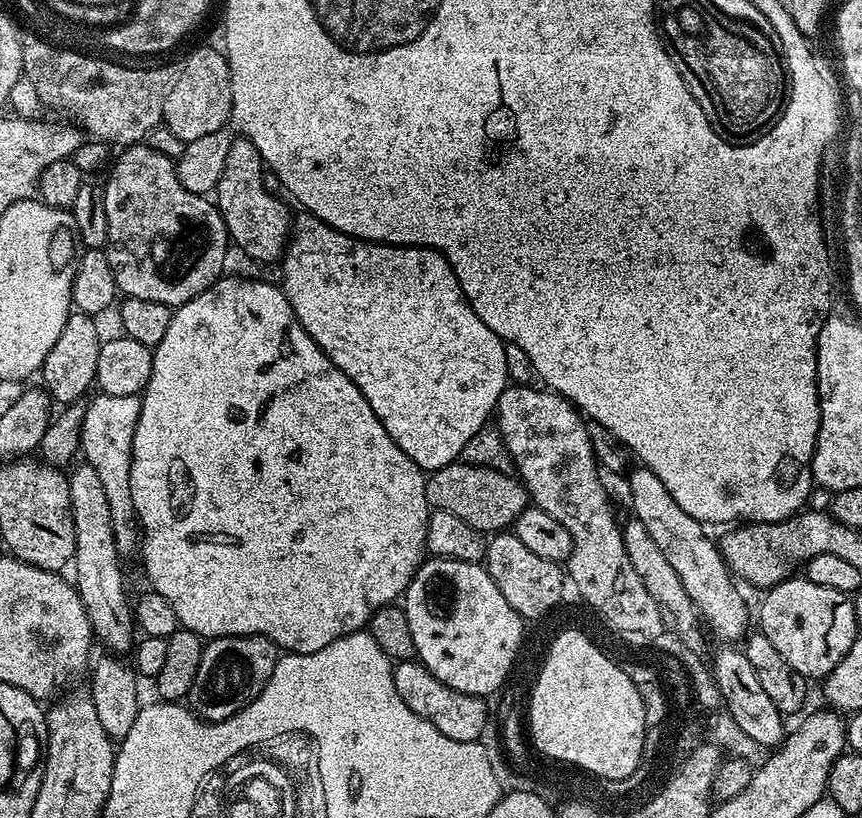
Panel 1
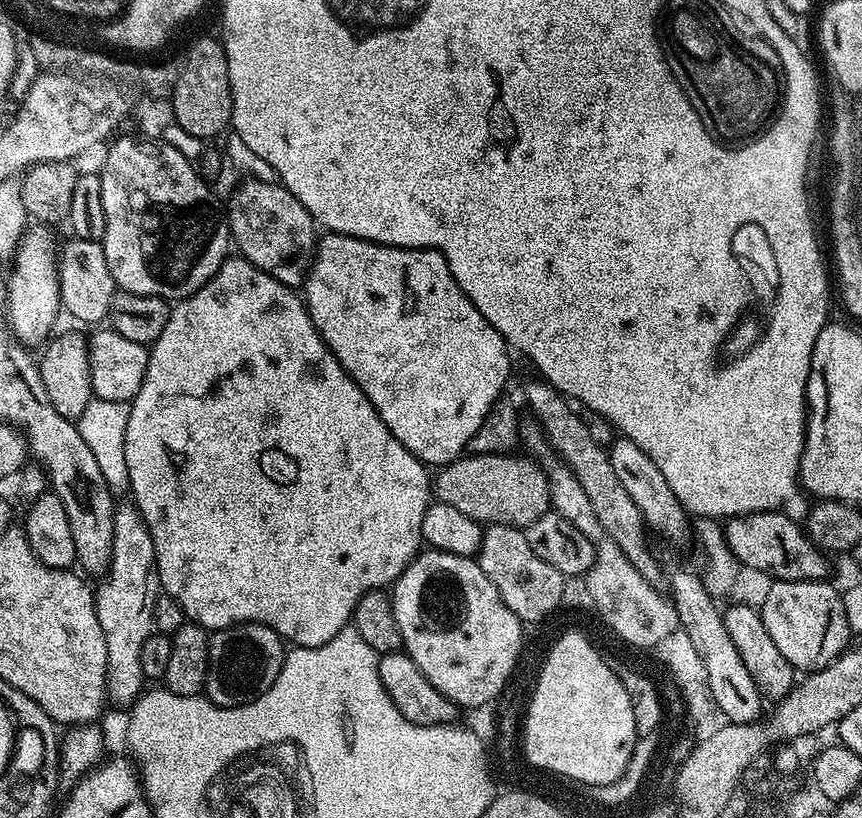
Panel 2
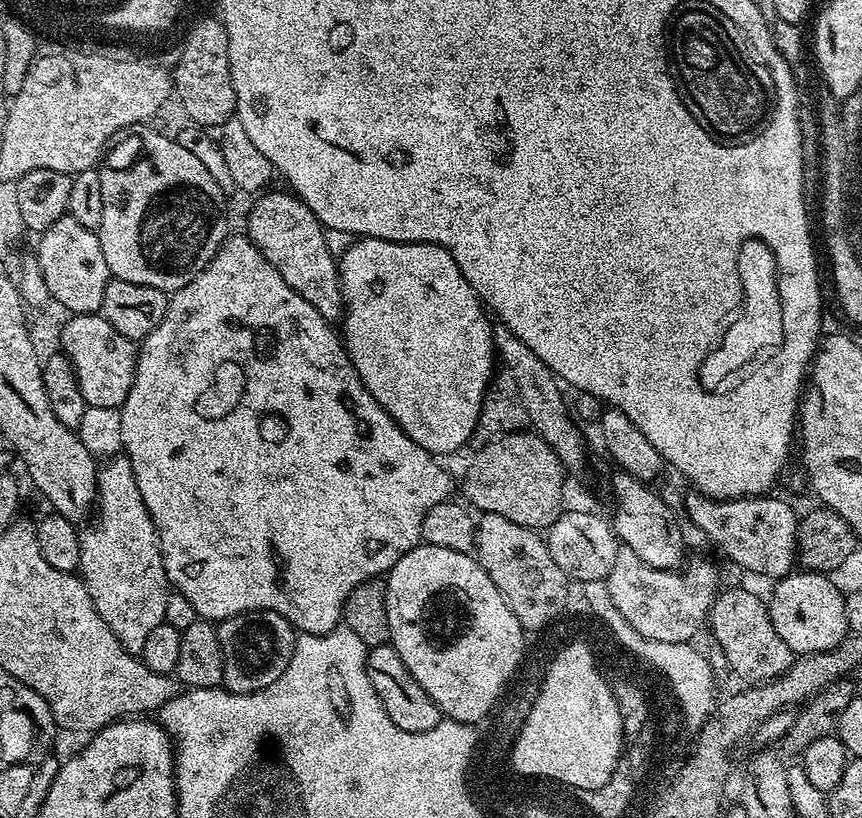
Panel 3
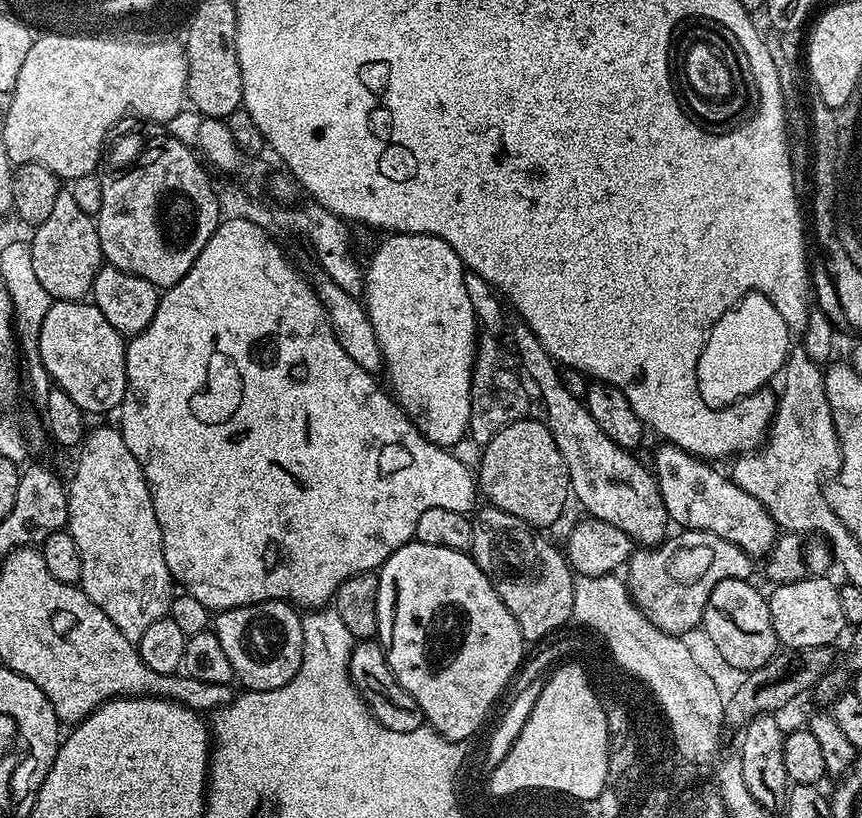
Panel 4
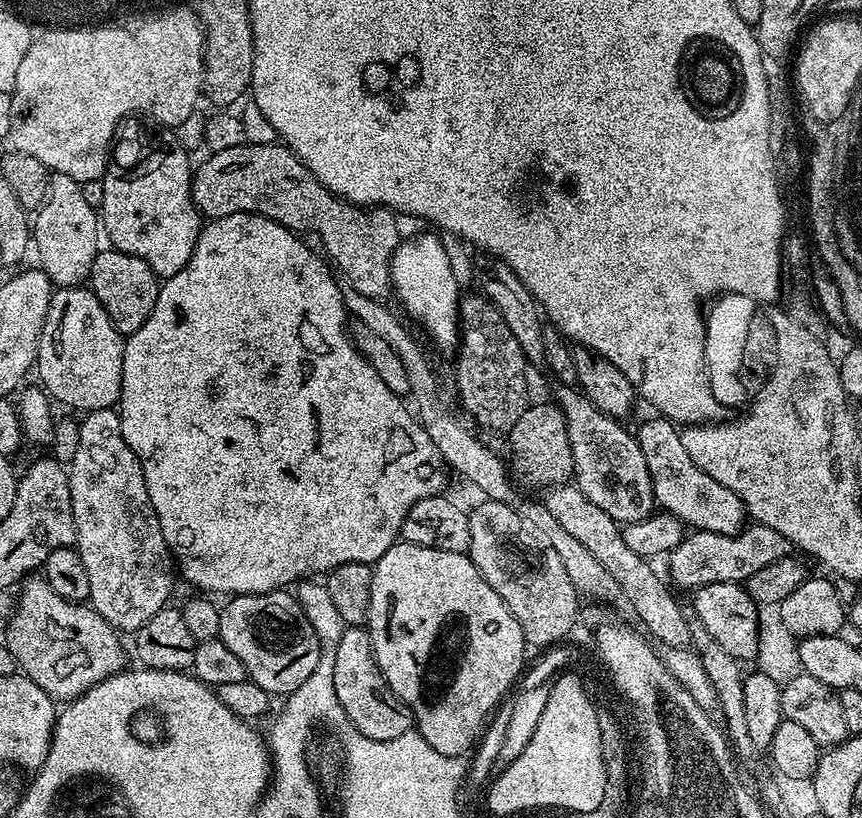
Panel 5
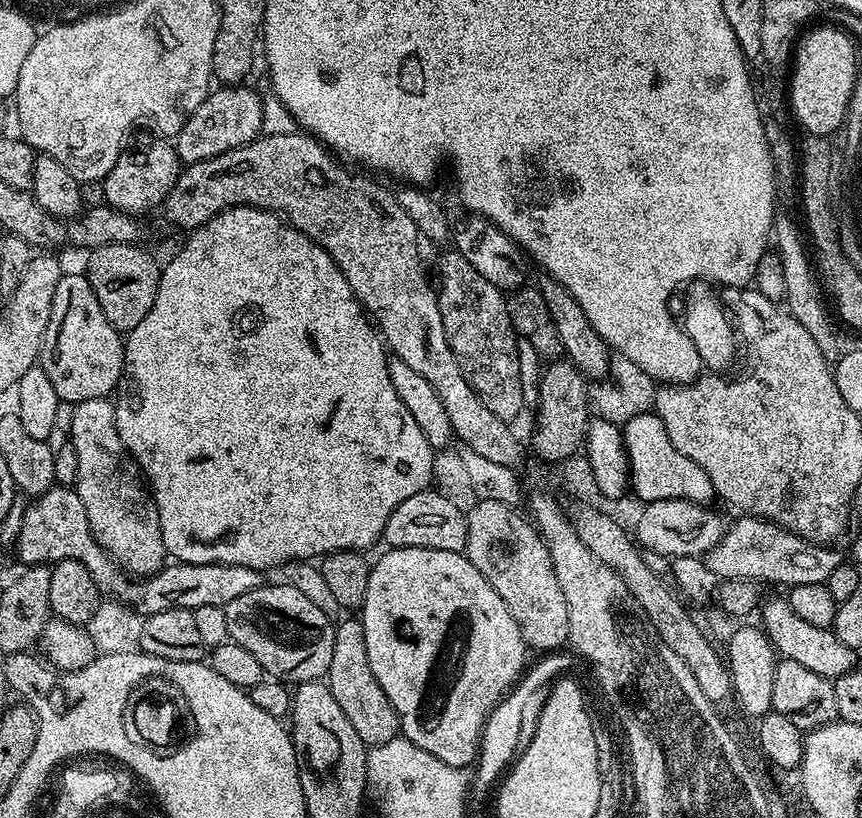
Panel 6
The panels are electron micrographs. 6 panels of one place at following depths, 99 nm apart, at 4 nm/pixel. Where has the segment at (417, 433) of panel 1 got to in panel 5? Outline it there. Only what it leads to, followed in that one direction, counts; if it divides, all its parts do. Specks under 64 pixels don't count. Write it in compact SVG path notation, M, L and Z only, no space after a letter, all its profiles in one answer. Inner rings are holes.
M434 234L434 236L420 236L417 238L417 240L405 239L396 247L394 254L392 255L391 291L394 293L394 296L396 292L397 298L400 299L401 306L404 307L405 310L408 311L409 314L412 315L413 318L416 319L417 322L420 323L426 331L428 331L429 338L432 339L438 347L449 348L449 350L455 349L457 347L458 341L460 339L460 302L462 299L462 289L460 283L458 283L454 278L454 270L450 270L450 258L446 258L446 250L442 246L439 235Z

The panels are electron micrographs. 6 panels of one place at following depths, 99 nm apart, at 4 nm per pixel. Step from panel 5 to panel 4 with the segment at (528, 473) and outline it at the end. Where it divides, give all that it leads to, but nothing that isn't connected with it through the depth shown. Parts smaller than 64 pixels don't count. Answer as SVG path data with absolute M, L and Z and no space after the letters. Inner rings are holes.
M525 418L506 426L490 442L483 445L478 465L478 492L484 496L489 505L506 514L514 514L522 522L532 525L537 530L545 530L564 512L568 500L570 504L570 485L566 462L562 458L562 450L558 450L558 442L554 442L554 434L550 434L547 423L543 419Z

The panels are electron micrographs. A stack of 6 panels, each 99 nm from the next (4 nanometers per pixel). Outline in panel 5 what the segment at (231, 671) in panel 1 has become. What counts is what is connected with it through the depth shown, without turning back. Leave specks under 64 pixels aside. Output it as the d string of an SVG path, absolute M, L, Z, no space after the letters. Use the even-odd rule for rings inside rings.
M288 590L231 597L220 610L218 639L246 666L248 679L279 698L298 690L298 686L314 674L322 651L310 618L306 618L295 595Z

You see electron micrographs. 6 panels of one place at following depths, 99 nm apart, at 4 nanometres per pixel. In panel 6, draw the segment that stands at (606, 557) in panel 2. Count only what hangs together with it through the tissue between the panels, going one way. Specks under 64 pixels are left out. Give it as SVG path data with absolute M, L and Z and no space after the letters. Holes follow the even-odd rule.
M741 515L727 525L724 537L706 553L708 569L720 580L754 580L766 584L788 584L789 589L807 584L823 584L842 563L832 546L816 544L782 526L761 520L758 516Z

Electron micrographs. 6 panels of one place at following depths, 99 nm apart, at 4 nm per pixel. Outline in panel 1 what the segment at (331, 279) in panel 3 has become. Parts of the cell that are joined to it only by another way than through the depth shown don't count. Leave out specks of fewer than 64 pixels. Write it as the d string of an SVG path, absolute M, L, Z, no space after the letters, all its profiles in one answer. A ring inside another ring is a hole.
M243 138L233 139L230 154L226 157L226 166L222 169L222 178L218 178L218 186L214 193L214 203L219 208L224 225L228 227L231 243L240 247L249 255L249 258L261 265L268 264L271 260L279 261L284 255L294 227L293 213L288 213L288 208L264 184L266 165L258 154L258 150L250 141Z

